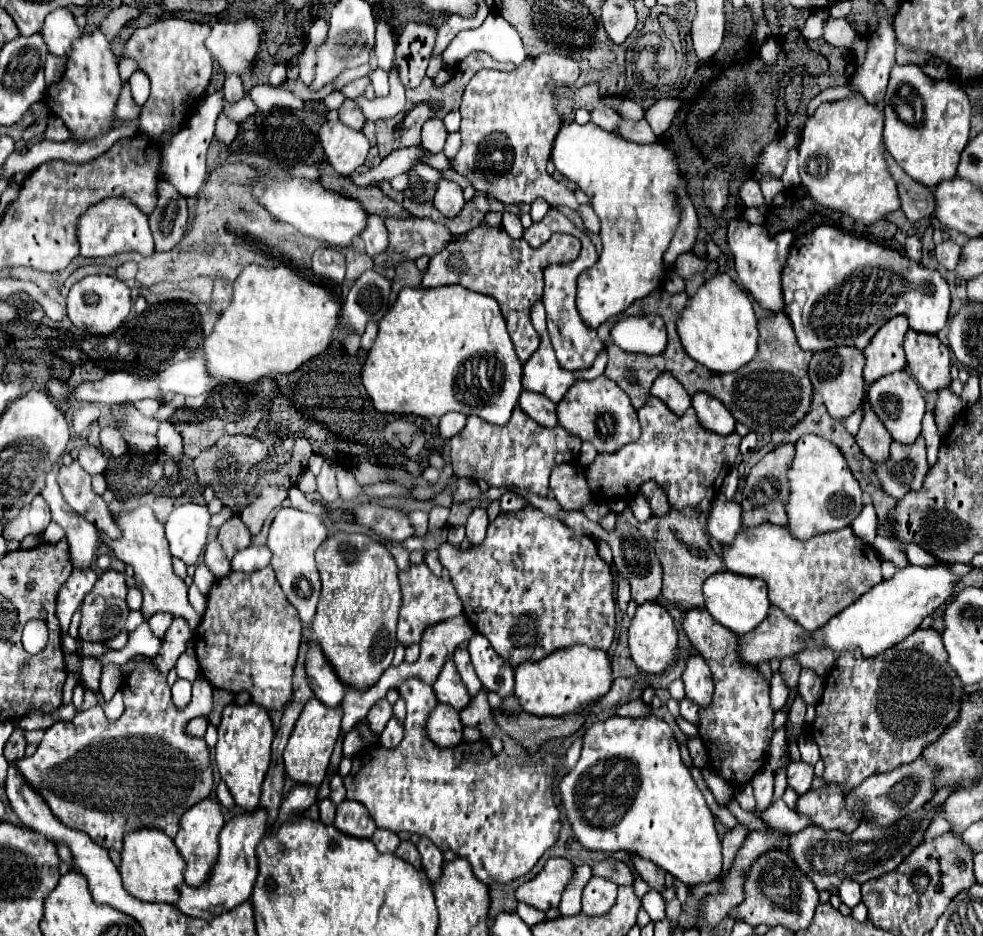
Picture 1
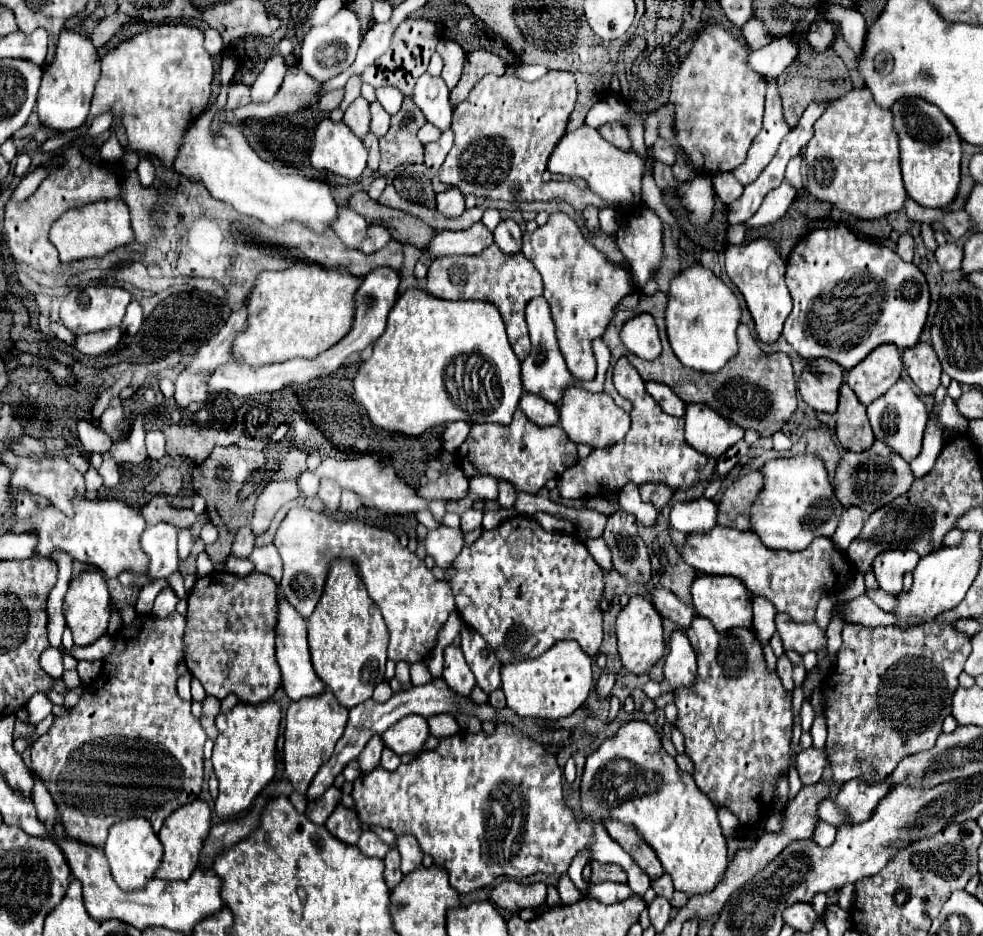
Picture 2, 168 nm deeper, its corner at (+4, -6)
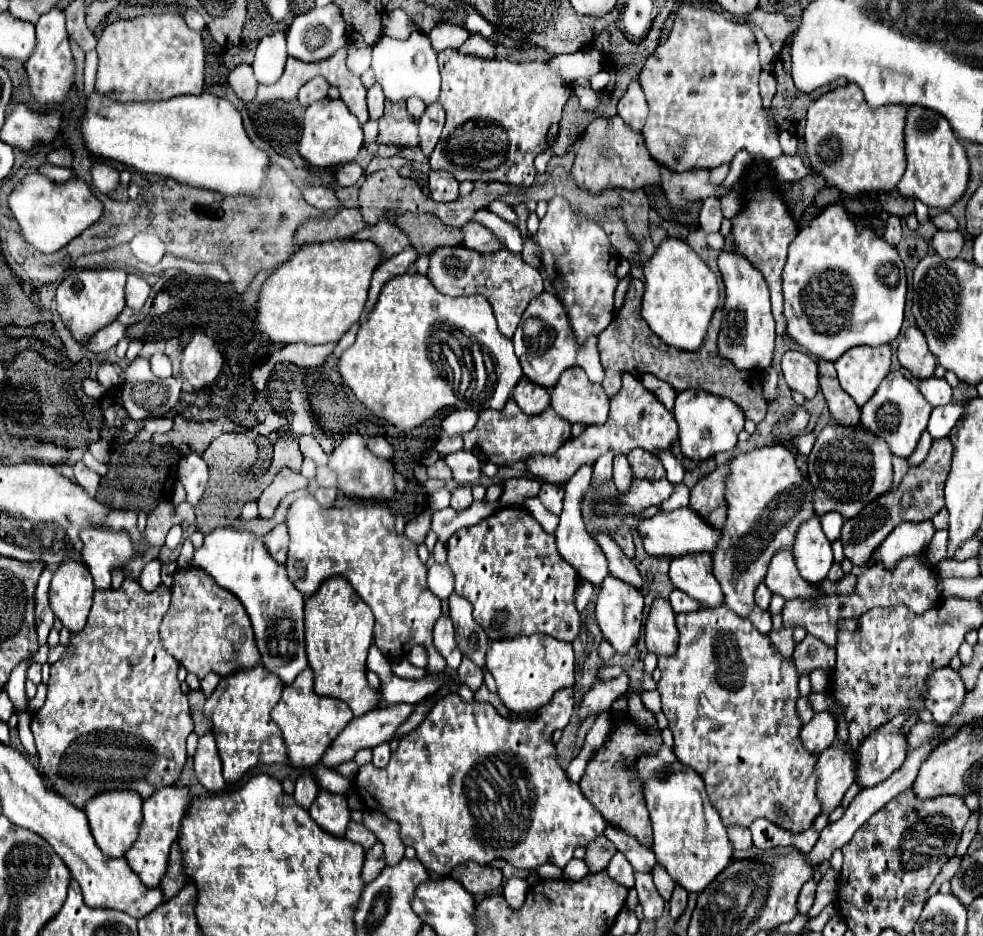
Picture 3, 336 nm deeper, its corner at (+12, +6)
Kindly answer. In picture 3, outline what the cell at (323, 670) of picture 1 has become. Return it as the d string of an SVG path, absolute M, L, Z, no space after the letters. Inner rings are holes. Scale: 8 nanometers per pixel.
M217 528L207 534L203 546L195 550L191 564L205 570L221 588L227 588L243 602L255 630L263 666L289 686L305 670L307 654L303 640L303 596L287 578L285 568L269 556L259 538L243 528Z

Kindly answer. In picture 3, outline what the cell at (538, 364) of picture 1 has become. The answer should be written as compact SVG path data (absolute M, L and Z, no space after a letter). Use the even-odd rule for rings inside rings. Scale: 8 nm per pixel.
M541 292L539 296L535 296L527 310L523 312L525 320L523 324L517 328L515 338L513 340L523 340L523 354L519 356L521 360L521 368L523 374L543 386L543 388L553 388L553 384L557 384L559 374L571 366L579 366L587 372L591 382L601 382L603 380L603 366L599 360L599 348L597 348L597 336L591 336L585 342L585 348L581 348L575 340L573 334L569 332L569 324L567 324L567 316L565 310L561 306L561 302L557 300L555 294L551 292Z

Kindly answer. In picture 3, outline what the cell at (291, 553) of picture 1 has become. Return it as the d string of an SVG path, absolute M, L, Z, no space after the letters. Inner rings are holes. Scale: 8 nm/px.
M307 494L297 498L285 518L287 530L289 530L289 552L285 570L289 580L295 584L295 588L303 596L311 596L319 584L331 576L343 576L351 582L355 592L363 596L363 600L371 606L375 614L375 644L383 652L383 656L393 664L405 660L409 656L411 648L421 644L429 652L429 670L443 670L445 662L441 656L437 656L437 650L433 648L431 630L437 618L441 616L441 598L435 596L427 586L427 566L419 560L415 542L411 542L407 536L399 536L395 532L395 516L387 508L375 508L375 506L345 506L345 508L323 508L315 496Z

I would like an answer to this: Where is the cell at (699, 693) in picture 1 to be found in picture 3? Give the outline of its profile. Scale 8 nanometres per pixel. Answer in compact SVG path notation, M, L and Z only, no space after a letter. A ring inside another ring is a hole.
M657 598L645 620L647 650L655 656L673 656L679 644L679 630L675 624L675 612L669 600Z

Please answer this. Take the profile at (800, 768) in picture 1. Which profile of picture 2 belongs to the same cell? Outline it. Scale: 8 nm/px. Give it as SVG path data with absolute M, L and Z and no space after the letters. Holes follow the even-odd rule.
M807 748L797 754L797 770L801 776L801 782L807 784L817 784L823 770L827 766L827 750L819 748Z

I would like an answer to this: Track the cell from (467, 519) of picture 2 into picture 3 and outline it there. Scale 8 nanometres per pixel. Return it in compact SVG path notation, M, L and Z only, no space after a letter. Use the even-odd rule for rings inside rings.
M459 486L453 490L451 494L451 508L453 510L465 510L473 504L473 496L471 496L471 486Z

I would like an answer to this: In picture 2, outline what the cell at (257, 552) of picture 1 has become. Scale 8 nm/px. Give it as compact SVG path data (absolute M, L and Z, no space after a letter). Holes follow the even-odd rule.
M273 544L263 546L263 548L255 548L253 554L251 554L251 560L253 560L257 572L273 576L273 580L281 582L281 574L283 574L281 556L279 556L279 552L277 552L277 548Z

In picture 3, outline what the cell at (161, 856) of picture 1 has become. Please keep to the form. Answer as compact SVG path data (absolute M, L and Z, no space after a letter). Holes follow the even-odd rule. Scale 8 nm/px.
M101 792L85 806L93 838L107 858L123 858L127 850L135 844L143 820L141 804L143 800L137 792Z

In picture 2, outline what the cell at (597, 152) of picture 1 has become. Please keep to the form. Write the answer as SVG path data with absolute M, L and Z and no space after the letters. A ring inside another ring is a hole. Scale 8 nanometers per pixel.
M581 126L577 130L567 132L557 144L555 152L549 158L547 170L551 174L563 174L569 178L587 180L589 188L597 192L601 198L609 202L627 204L629 214L641 208L641 178L643 166L651 166L651 162L641 160L635 152L621 152L617 146L609 144L597 130L589 126Z

